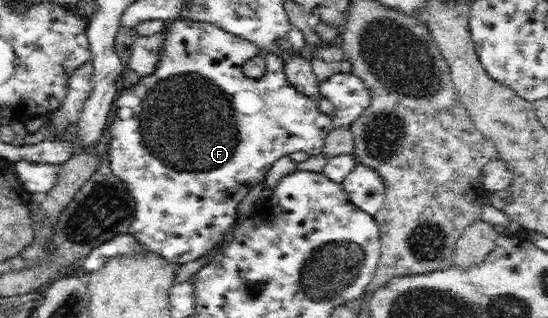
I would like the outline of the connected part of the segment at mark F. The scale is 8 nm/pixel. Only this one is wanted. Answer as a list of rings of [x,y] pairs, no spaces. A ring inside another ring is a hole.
[[[176,19],[176,23],[168,25],[166,28],[165,42],[163,43],[160,59],[157,66],[154,68],[154,73],[142,77],[136,85],[131,85],[123,89],[118,97],[118,101],[113,104],[114,110],[110,114],[109,126],[112,134],[110,141],[109,161],[112,173],[120,178],[128,188],[128,191],[133,195],[136,203],[135,219],[131,225],[131,233],[141,243],[145,244],[147,251],[152,251],[157,255],[161,255],[166,260],[178,266],[186,264],[188,261],[194,261],[202,255],[216,248],[218,242],[224,237],[224,233],[232,227],[232,223],[237,219],[236,208],[240,201],[246,197],[246,193],[257,183],[264,182],[268,169],[284,155],[290,153],[306,152],[309,156],[318,155],[323,152],[325,138],[333,129],[339,127],[348,127],[353,121],[360,118],[360,115],[370,106],[371,95],[367,86],[359,79],[358,76],[352,73],[341,73],[335,71],[335,74],[327,80],[320,83],[320,95],[318,98],[310,98],[310,95],[304,95],[298,92],[298,89],[292,87],[288,82],[284,70],[284,61],[271,51],[261,51],[256,44],[250,40],[244,39],[239,35],[234,35],[224,28],[214,25],[213,23],[192,21],[190,19]],[[257,55],[264,56],[266,73],[260,79],[250,79],[244,75],[242,65]],[[318,99],[328,99],[334,106],[332,109],[336,111],[334,117],[324,115],[319,108]]]

